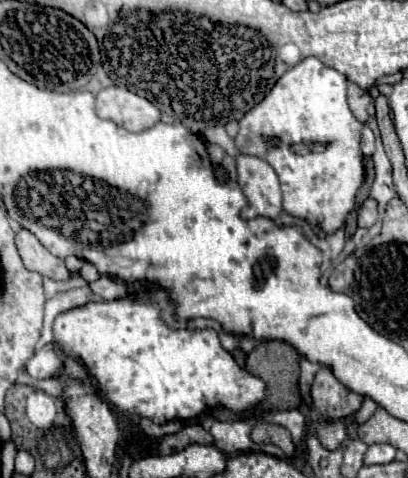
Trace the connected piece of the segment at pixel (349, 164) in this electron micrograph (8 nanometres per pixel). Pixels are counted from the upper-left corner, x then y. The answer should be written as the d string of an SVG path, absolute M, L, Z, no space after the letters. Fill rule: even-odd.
M307 57L287 69L267 97L245 113L239 121L235 145L241 153L269 161L281 181L283 209L287 213L335 233L343 227L347 213L355 205L357 189L365 179L363 153L359 149L361 129L363 123L355 119L347 103L347 79L319 59ZM301 141L327 141L329 147L323 153L295 155L289 147Z

